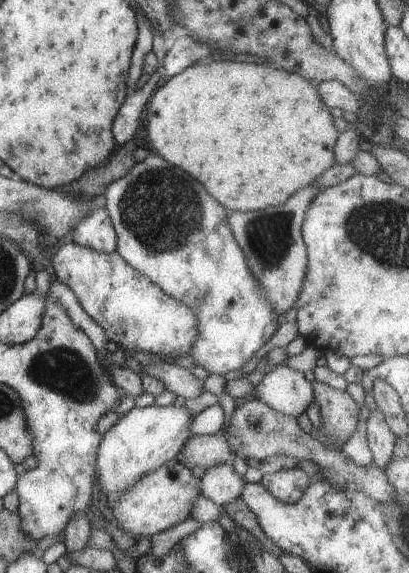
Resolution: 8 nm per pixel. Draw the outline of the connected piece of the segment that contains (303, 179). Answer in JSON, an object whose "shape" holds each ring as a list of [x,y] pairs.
{"shape":[[[214,57],[214,61],[210,64],[195,63],[188,66],[179,74],[171,77],[163,87],[157,88],[147,103],[144,122],[147,126],[149,142],[151,142],[149,148],[152,152],[159,153],[173,166],[182,168],[195,180],[199,180],[207,188],[207,192],[217,202],[223,204],[228,211],[245,212],[283,204],[300,188],[315,184],[321,174],[336,163],[334,146],[341,133],[335,127],[333,117],[331,108],[321,100],[316,83],[307,80],[304,76],[284,71],[279,67],[269,66],[269,64],[244,63],[229,57]]]}

